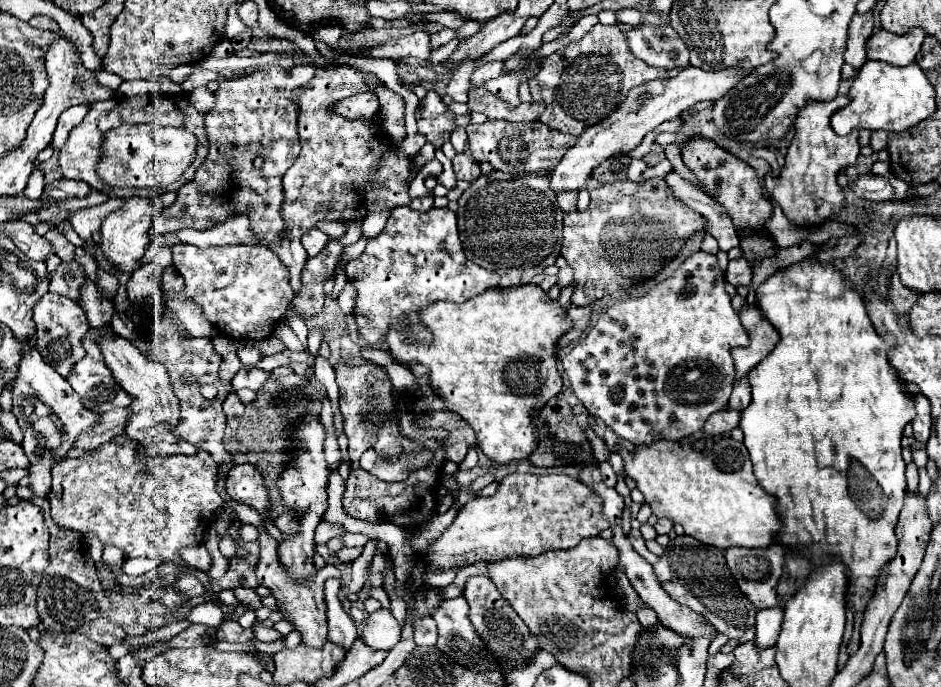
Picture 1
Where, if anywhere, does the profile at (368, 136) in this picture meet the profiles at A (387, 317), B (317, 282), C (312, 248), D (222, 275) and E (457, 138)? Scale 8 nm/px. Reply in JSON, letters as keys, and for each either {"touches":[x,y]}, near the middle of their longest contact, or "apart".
{"A":{"touches":[399,207]},"B":{"touches":[300,276]},"C":{"touches":[301,241]},"D":{"touches":[283,263]},"E":"apart"}

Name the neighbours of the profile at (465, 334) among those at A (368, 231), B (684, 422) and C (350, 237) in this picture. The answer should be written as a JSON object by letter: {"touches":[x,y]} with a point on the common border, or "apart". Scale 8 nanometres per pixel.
{"A":"apart","B":{"touches":[562,373]},"C":"apart"}

